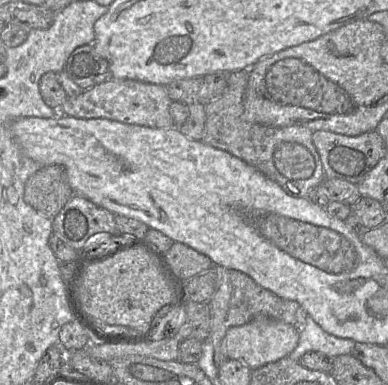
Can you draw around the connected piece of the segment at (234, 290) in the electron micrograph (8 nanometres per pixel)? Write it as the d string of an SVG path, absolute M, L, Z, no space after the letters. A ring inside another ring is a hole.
M215 266L215 271L218 275L218 288L208 302L211 318L209 339L214 347L214 364L218 368L229 359L221 350L221 342L231 327L246 324L257 317L268 317L290 324L300 332L304 328L308 314L298 302L277 296L241 271L223 266Z

